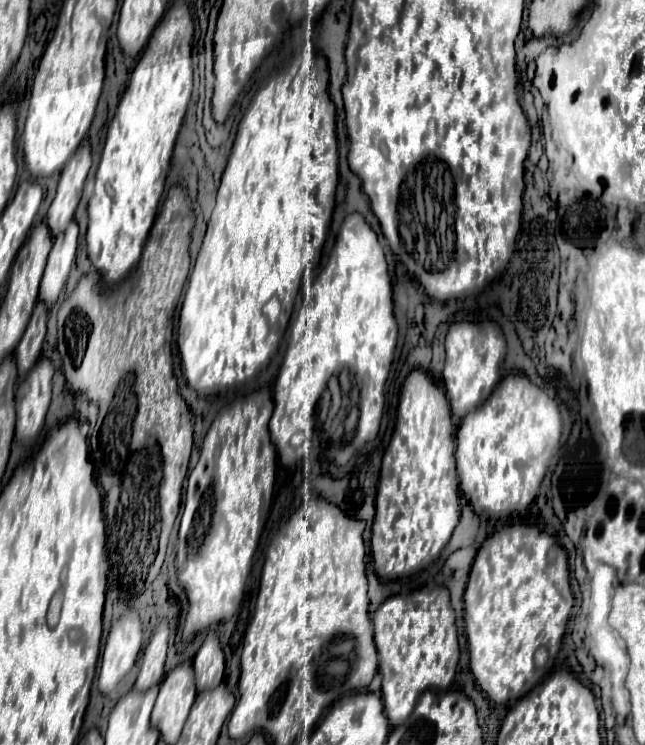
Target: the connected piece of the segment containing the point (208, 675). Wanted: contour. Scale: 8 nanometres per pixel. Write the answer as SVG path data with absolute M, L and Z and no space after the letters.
M207 631L205 641L193 659L193 669L197 689L213 689L223 681L225 657L219 647L219 637L213 631Z

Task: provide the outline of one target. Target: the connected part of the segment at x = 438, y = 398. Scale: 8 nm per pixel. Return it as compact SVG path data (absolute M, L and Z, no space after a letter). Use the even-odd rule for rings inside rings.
M421 367L411 369L403 381L395 431L383 455L377 491L381 491L381 501L377 493L377 515L371 537L377 575L397 579L433 563L459 521L461 489L455 469L455 423L451 405L443 389ZM387 501L389 505L393 503L393 511L387 507Z

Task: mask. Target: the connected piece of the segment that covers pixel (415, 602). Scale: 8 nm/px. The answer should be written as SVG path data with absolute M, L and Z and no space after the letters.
M445 585L429 589L421 587L409 595L391 595L385 599L375 611L373 611L373 637L375 645L379 651L379 673L383 675L383 705L385 705L385 715L389 717L391 725L403 723L413 707L417 697L425 691L445 691L449 689L453 677L455 677L455 667L459 661L459 643L457 643L457 633L455 633L455 615L453 607L449 613L449 591Z

